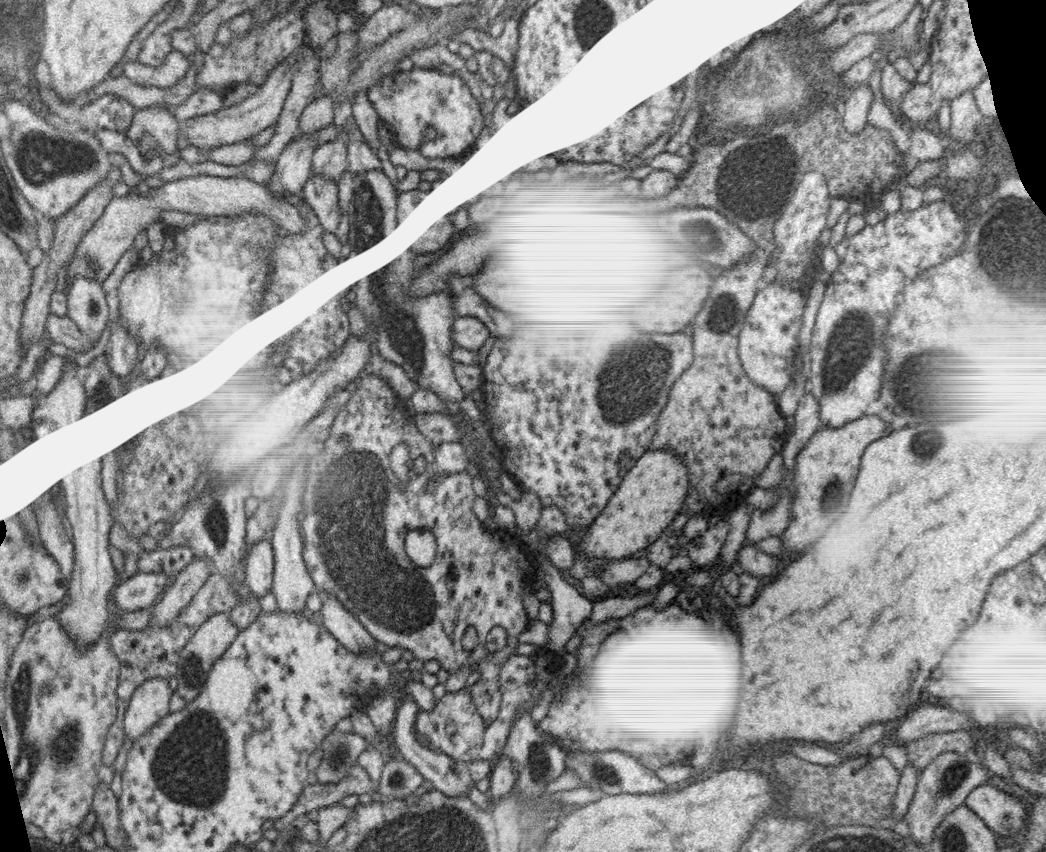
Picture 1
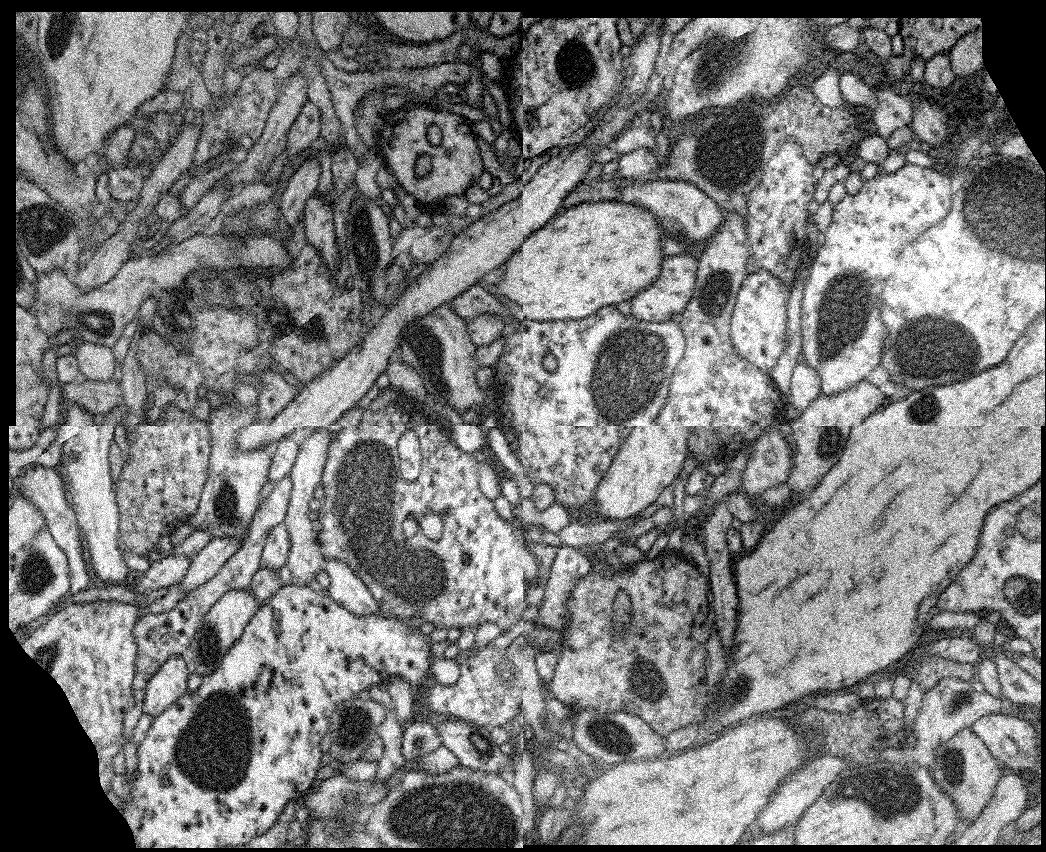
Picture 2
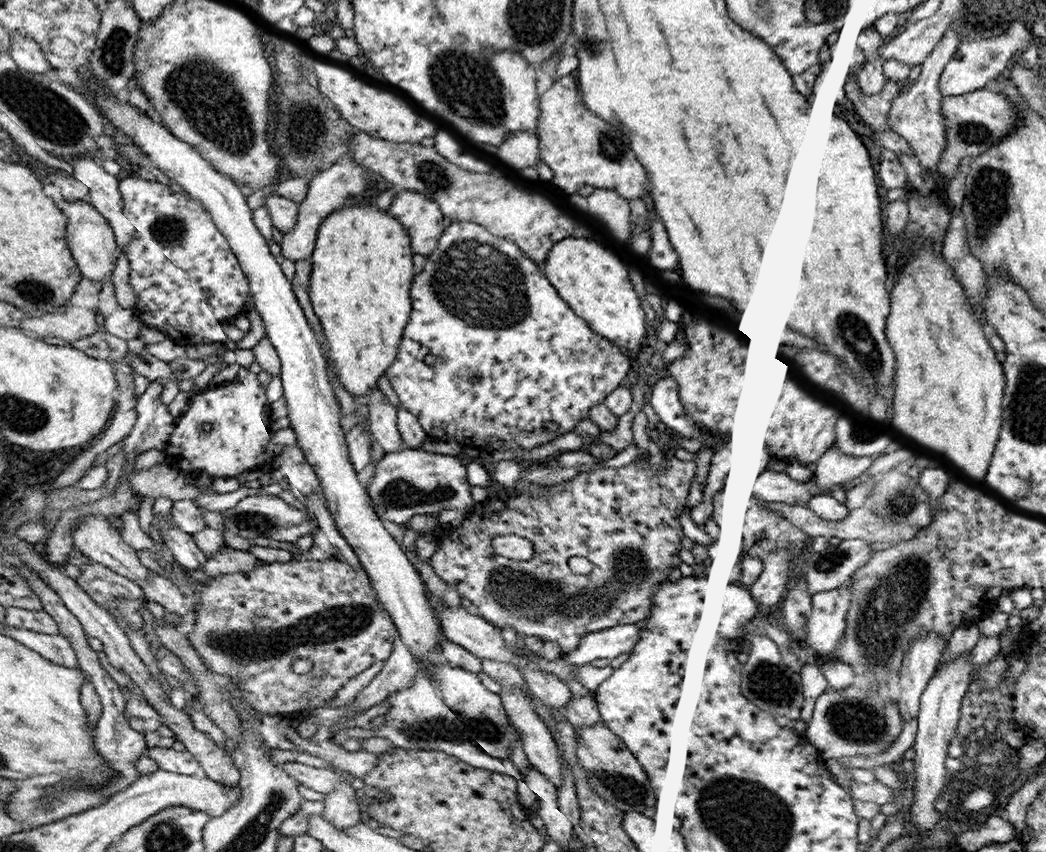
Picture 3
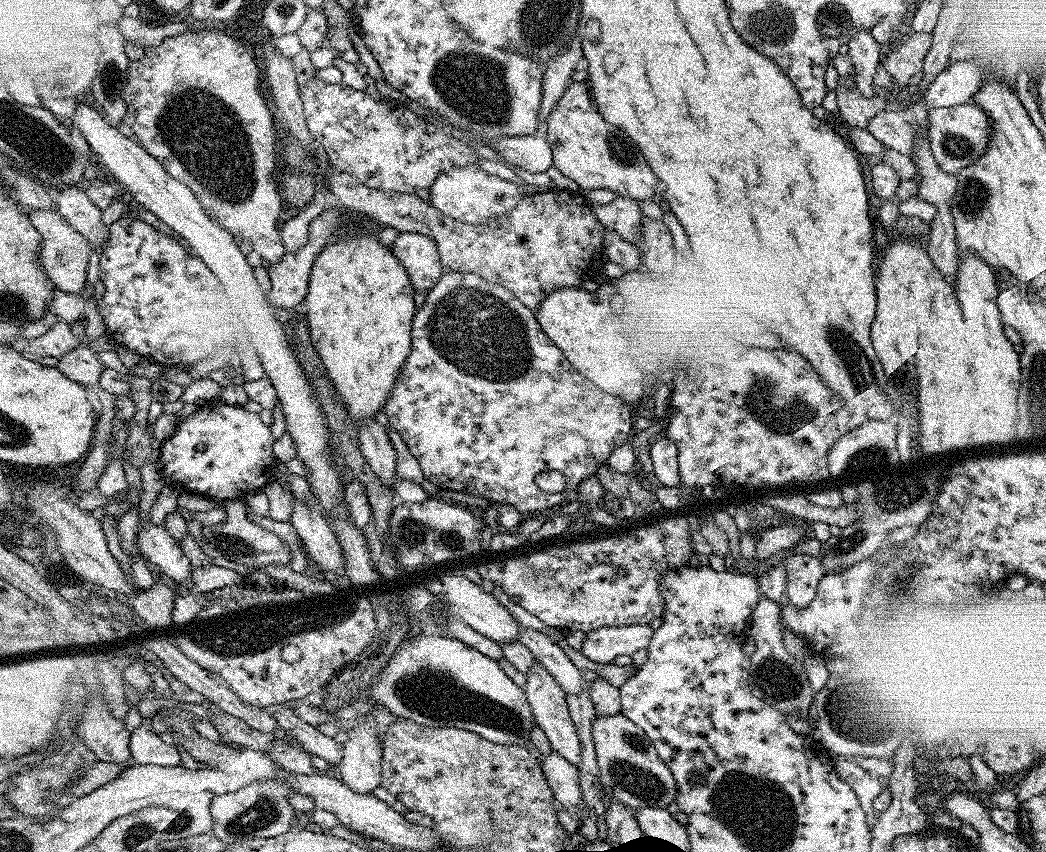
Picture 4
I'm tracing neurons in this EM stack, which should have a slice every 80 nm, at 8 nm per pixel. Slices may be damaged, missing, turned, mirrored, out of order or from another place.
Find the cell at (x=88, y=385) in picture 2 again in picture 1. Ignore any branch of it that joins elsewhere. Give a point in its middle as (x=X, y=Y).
(x=61, y=329)

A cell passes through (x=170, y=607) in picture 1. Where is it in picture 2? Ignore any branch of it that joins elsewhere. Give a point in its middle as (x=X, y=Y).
(x=206, y=564)

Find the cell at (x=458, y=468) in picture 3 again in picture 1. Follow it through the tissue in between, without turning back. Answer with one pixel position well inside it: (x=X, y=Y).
(x=415, y=333)

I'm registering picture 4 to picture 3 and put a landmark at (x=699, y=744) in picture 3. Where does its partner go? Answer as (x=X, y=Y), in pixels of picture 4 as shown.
(x=707, y=740)

